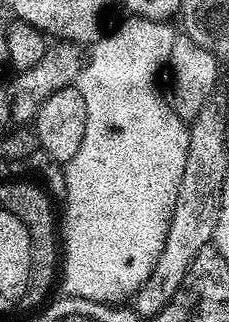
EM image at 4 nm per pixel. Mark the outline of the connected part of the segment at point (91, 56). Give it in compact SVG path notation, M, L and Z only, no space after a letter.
M128 16L125 22L116 31L105 33L99 42L87 51L86 61L81 65L80 75L77 76L74 85L82 92L82 100L86 100L86 136L82 136L82 145L78 148L70 161L63 167L66 178L66 198L62 202L62 254L72 258L64 266L68 275L64 278L63 293L70 298L81 298L82 300L94 300L95 302L113 303L114 278L126 278L124 290L130 296L128 278L141 278L146 280L162 252L162 244L166 244L166 232L170 224L170 216L174 212L174 200L178 200L178 184L182 184L182 168L186 168L186 148L188 147L189 123L180 119L173 112L169 99L160 95L156 87L156 77L160 69L169 65L172 49L178 37L178 30L171 26L171 21L145 16Z

